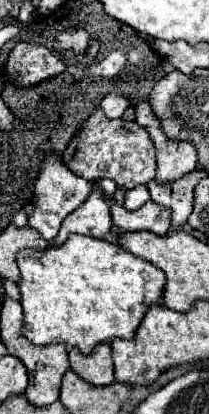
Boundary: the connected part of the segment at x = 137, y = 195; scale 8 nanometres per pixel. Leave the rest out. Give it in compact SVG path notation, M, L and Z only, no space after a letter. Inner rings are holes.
M140 184L140 186L136 186L136 188L126 192L126 196L124 196L124 208L138 210L148 200L150 200L150 192L148 192L148 188L144 184Z

